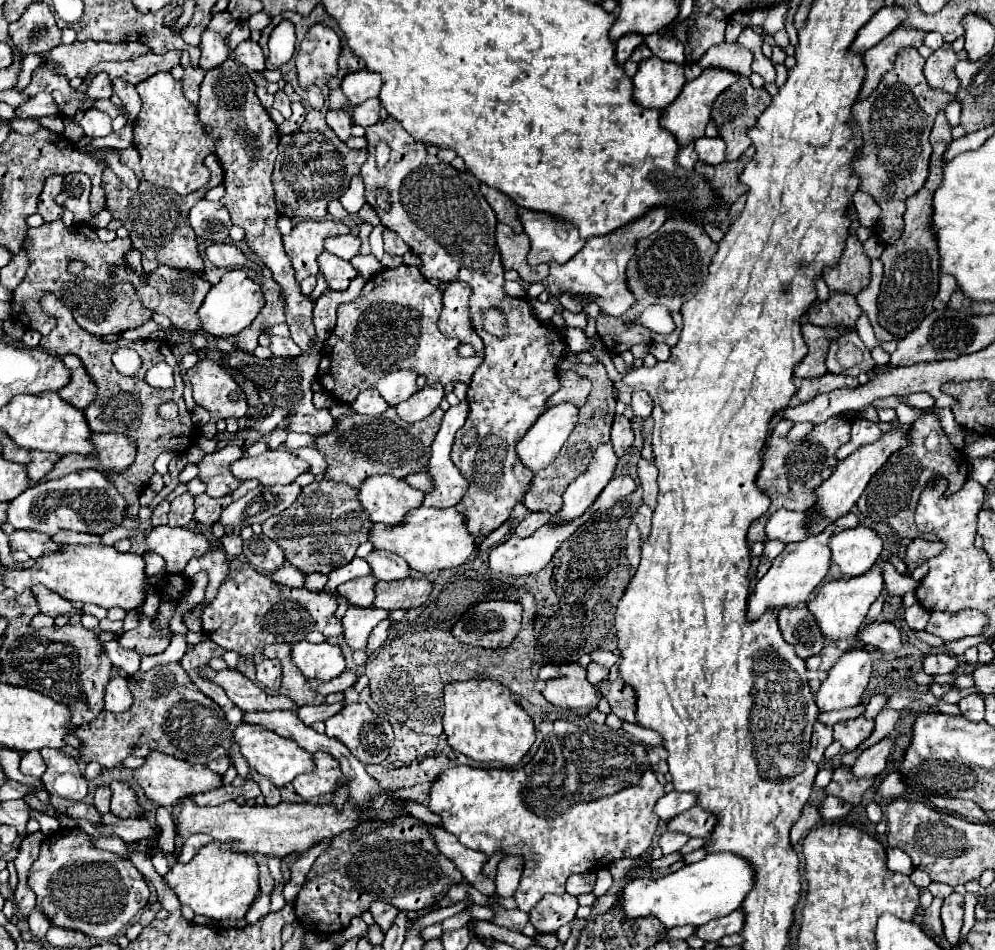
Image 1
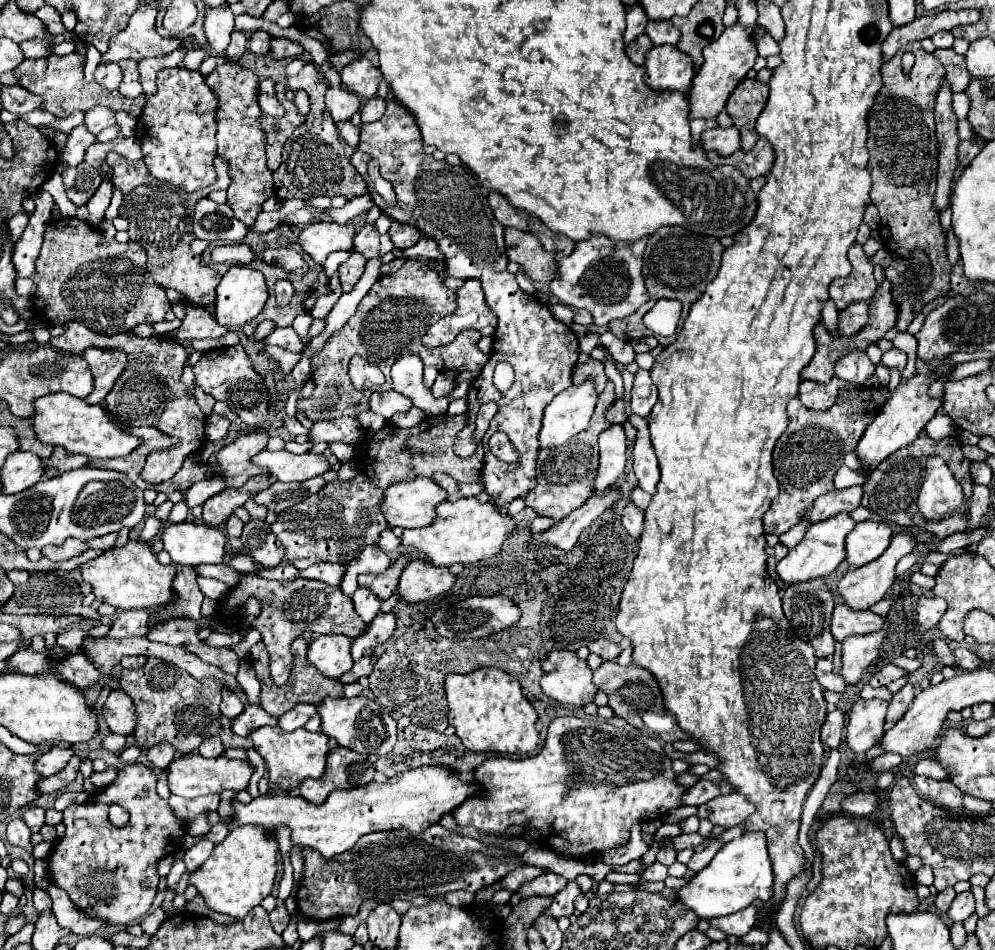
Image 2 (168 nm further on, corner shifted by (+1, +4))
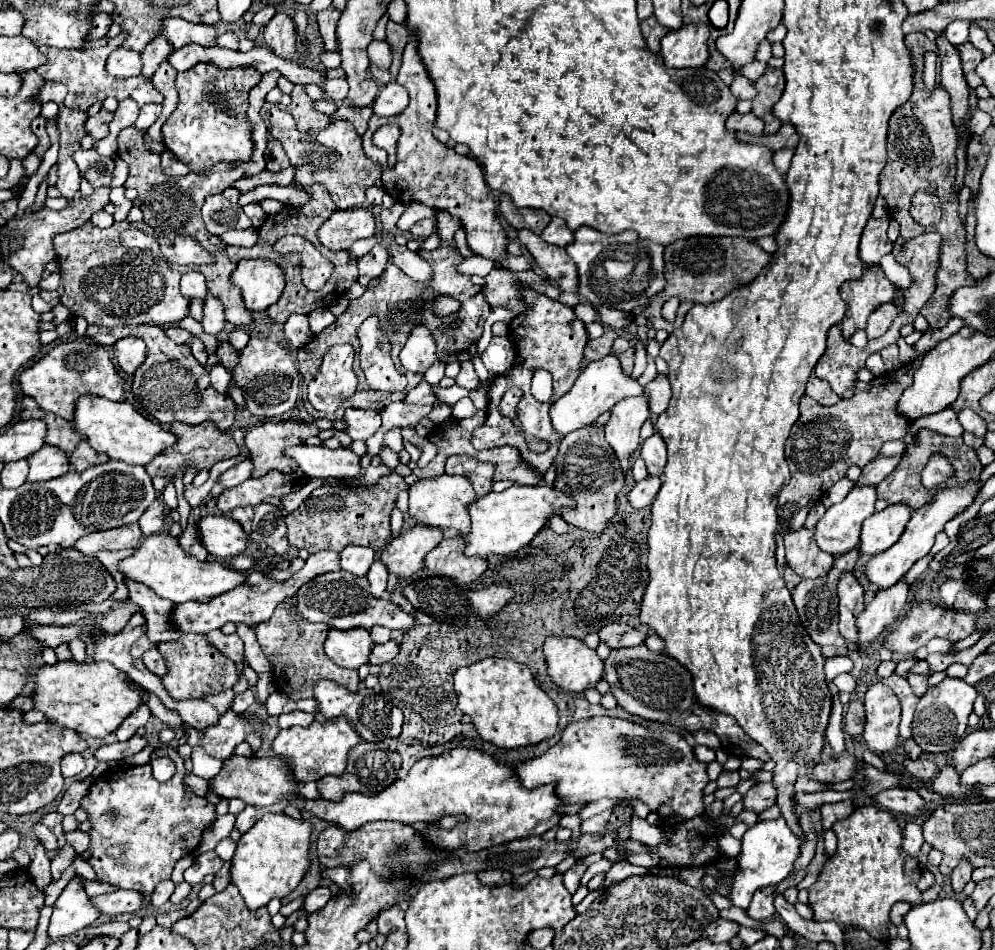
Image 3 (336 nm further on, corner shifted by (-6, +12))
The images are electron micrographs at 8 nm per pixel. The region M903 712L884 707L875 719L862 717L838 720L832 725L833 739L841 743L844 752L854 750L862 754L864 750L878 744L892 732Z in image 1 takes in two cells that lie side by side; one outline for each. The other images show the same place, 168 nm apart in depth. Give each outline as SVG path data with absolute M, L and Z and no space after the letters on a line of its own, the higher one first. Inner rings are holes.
M884 707L881 712L875 716L873 731L871 732L869 738L863 740L863 742L855 748L857 754L862 754L864 750L878 744L885 737L892 736L892 732L899 718L902 716L903 712L896 709L890 709Z
M862 717L838 720L832 725L833 739L841 743L844 752L855 750L873 731L874 719Z

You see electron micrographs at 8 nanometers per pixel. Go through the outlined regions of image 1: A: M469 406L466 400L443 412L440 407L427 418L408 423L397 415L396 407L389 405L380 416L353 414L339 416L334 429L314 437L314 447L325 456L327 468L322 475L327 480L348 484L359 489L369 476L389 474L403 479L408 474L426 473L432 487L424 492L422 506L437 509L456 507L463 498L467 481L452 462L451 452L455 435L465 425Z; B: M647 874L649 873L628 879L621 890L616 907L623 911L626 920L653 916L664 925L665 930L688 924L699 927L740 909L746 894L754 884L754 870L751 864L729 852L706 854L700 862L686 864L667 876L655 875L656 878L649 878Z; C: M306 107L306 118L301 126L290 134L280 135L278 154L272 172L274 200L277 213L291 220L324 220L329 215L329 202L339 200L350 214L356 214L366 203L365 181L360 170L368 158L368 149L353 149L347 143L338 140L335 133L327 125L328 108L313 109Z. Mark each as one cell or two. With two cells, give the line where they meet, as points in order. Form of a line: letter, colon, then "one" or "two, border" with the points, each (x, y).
A: two, border (444, 413), (430, 444), (429, 454), (423, 471)
B: one
C: two, border (360, 173), (355, 173), (350, 178), (346, 189), (339, 199)

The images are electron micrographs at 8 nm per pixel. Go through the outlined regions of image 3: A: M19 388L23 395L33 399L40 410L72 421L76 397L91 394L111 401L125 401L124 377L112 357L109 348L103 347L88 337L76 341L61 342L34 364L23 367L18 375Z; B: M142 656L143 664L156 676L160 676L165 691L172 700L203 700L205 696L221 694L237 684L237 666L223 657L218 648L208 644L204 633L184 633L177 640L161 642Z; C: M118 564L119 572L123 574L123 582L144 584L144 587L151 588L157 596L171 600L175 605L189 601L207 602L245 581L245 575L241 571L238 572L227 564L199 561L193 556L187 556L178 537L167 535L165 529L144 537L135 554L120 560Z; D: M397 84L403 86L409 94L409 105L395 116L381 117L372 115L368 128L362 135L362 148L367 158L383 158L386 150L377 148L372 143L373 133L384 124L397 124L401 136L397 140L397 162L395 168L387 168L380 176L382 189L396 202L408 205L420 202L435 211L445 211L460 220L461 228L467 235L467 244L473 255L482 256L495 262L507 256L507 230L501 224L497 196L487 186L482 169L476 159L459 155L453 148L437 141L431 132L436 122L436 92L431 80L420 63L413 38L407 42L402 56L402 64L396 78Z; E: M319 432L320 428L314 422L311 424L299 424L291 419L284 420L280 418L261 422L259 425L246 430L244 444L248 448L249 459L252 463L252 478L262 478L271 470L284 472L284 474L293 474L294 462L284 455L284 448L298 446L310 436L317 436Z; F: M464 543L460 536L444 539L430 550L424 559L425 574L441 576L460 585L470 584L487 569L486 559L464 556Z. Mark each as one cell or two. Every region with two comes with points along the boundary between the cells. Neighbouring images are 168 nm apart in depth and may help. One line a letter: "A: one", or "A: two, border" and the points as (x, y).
A: one
B: two, border (155, 649), (162, 655), (166, 667), (165, 673), (160, 676)
C: one
D: one
E: one
F: one

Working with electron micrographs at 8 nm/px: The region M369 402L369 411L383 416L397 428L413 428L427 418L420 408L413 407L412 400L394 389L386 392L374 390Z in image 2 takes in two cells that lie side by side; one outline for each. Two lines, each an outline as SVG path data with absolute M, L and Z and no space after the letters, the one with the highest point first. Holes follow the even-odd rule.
M394 389L386 392L374 390L369 402L369 411L383 416L383 418L388 421L391 420L392 416L395 416L396 413L409 412L410 409L413 408L412 400L409 400L404 394L396 392Z
M413 407L409 412L396 413L395 416L392 416L391 420L389 420L389 424L397 428L407 429L422 423L425 418L427 418L427 416L420 408Z

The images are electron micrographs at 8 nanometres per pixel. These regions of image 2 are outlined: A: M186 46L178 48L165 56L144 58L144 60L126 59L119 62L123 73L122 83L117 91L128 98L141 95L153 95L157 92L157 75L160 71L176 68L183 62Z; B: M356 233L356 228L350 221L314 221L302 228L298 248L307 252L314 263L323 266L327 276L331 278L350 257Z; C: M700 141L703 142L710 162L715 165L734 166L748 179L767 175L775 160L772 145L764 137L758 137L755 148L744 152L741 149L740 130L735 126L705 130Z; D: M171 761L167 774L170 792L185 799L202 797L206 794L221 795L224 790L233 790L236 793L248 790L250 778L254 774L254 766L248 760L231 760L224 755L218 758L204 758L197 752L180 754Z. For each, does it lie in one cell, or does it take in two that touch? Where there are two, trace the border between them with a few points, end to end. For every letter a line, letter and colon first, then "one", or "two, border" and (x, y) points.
A: two, border (139, 61), (136, 65), (136, 70), (139, 75), (140, 85), (145, 94)
B: two, border (349, 252), (344, 249), (333, 251), (325, 258), (322, 265)
C: two, border (740, 149), (738, 148), (728, 155), (723, 155), (716, 150), (711, 150), (707, 153)
D: one

